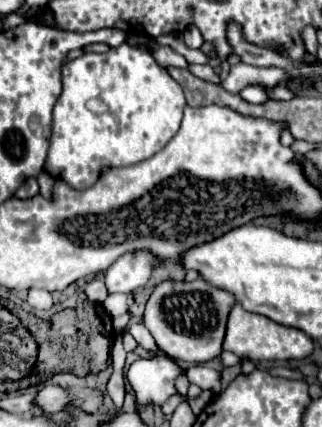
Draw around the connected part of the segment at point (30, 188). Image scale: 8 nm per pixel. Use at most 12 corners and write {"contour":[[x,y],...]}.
{"contour":[[26,179],[18,191],[18,199],[28,199],[38,193],[38,181]]}

